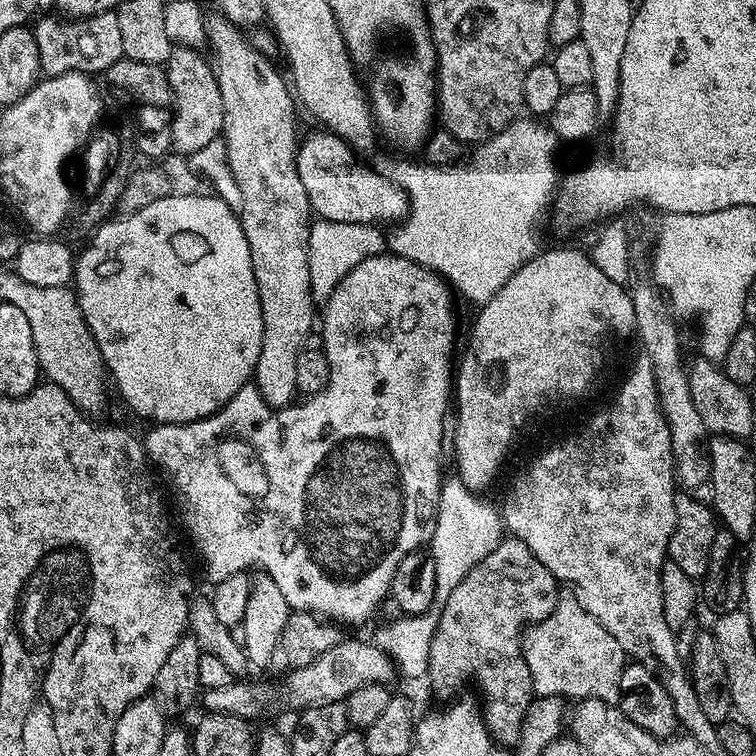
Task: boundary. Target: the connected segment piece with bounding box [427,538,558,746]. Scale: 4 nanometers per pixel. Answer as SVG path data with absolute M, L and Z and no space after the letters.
M504 538L442 602L444 609L439 609L436 617L434 638L430 642L430 662L427 679L432 680L432 688L440 696L455 697L460 687L467 680L476 680L480 687L479 699L482 701L482 715L488 733L497 744L515 746L519 731L522 729L523 716L530 706L534 693L530 666L526 666L526 658L522 651L522 633L526 625L537 624L539 620L550 615L558 599L558 581L556 577L530 554L530 546L515 538Z

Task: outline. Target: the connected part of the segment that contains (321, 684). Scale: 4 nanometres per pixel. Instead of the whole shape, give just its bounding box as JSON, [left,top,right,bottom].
[288,639,397,710]

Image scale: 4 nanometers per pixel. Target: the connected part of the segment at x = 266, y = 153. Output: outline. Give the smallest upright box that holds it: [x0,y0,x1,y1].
[206,14,314,410]

